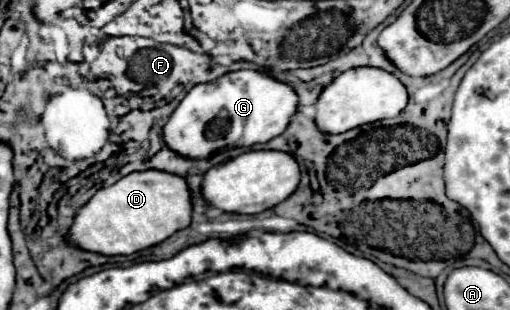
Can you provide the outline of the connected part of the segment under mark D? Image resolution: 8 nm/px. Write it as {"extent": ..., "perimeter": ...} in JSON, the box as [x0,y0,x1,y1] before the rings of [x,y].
{"extent":[69,169,193,255],"perimeter":[[[147,169],[139,173],[129,173],[127,177],[119,179],[115,185],[107,189],[99,189],[91,197],[91,201],[77,211],[69,237],[75,245],[87,251],[95,251],[103,255],[131,255],[135,251],[153,247],[169,239],[173,233],[181,229],[187,229],[191,225],[191,213],[193,213],[191,195],[189,195],[189,185],[185,183],[185,179],[181,179],[181,175],[169,175],[167,171]]]}

